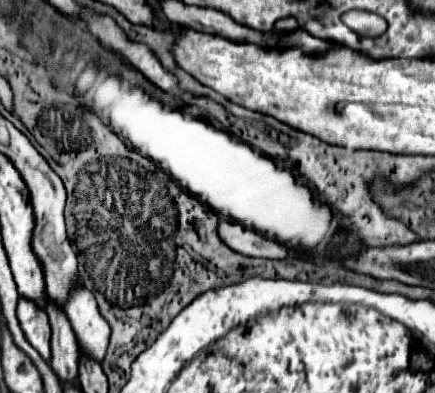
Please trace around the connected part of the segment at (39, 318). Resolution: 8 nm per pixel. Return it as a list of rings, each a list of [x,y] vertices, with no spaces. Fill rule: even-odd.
[[[20,299],[18,321],[20,321],[20,327],[26,335],[26,339],[30,341],[30,345],[42,355],[42,359],[46,363],[50,363],[50,359],[52,359],[52,351],[50,351],[52,329],[50,329],[50,321],[48,321],[46,311],[36,309],[36,305],[28,303],[28,299]]]

